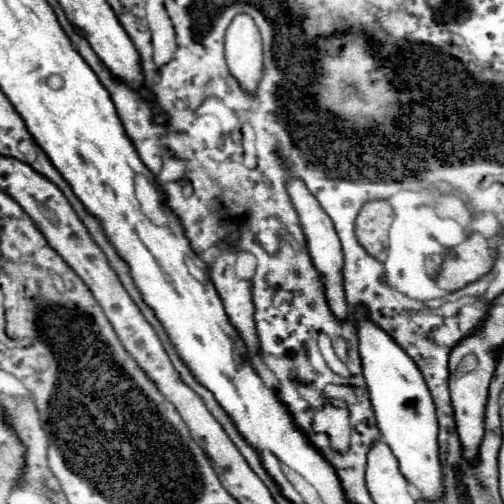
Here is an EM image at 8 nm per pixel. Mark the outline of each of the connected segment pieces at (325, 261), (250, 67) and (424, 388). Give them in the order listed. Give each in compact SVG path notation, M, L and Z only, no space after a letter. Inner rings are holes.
M300 179L288 181L288 193L290 193L290 199L292 199L296 211L298 211L300 225L304 229L304 235L306 235L306 241L308 241L308 253L310 253L316 269L320 271L322 279L324 279L330 309L338 319L344 319L348 315L348 305L346 305L344 289L342 289L342 249L340 249L340 239L334 231L334 225L332 225L330 217L318 205L318 201L308 193L306 185Z
M246 13L234 17L234 21L230 23L226 31L226 61L228 61L230 73L238 79L238 83L246 91L254 91L262 77L262 39L260 39L260 31L254 19Z
M358 309L354 313L354 321L360 339L362 371L370 391L370 401L378 429L382 433L382 441L392 449L394 457L400 463L402 475L420 491L420 495L428 501L440 499L444 487L442 467L438 459L438 419L428 385L406 351L396 345L388 333L368 321L364 309Z

